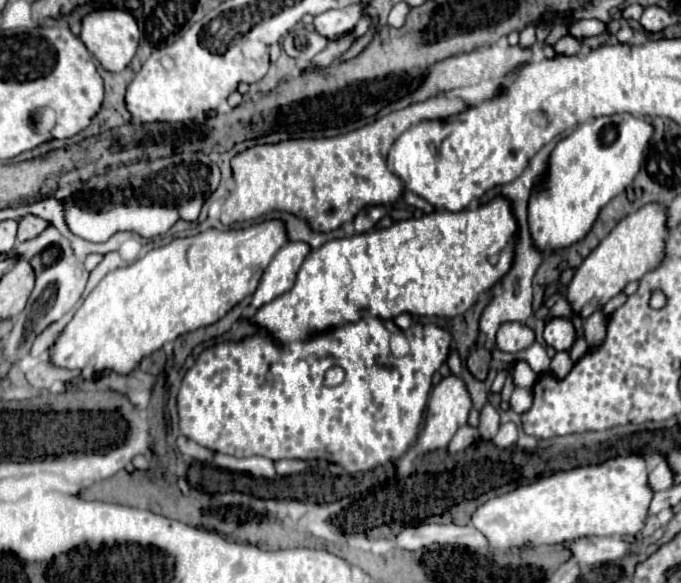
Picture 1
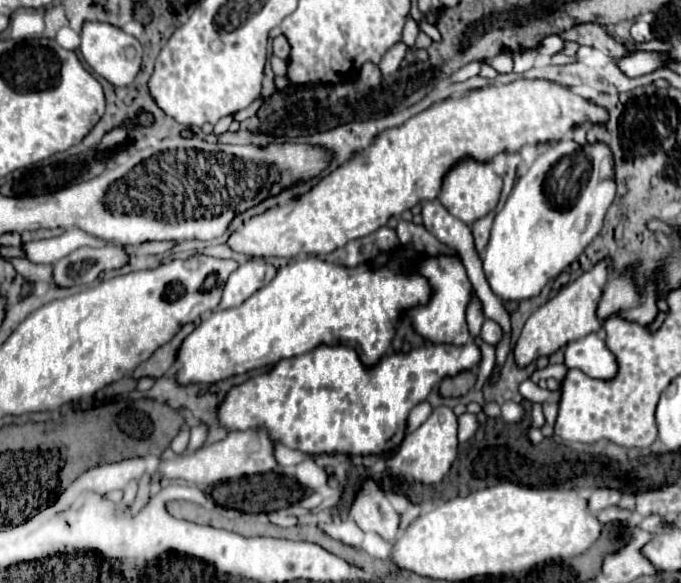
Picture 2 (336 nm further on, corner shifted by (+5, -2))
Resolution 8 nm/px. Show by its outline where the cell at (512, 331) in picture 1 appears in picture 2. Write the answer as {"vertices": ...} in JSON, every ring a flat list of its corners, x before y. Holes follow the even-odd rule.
{"vertices":[[485,320,485,322,483,322,481,338,483,338,487,344,495,346,495,344,501,340,501,334,503,334,503,330,501,330,501,326,497,326,497,322,493,322,493,320]]}

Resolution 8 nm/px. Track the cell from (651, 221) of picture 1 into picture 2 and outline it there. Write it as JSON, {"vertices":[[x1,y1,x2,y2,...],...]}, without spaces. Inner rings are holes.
{"vertices":[[601,260,589,272,585,272,581,278,567,284,555,298,551,298,547,304,537,308,535,314,529,316,529,320,525,322,523,332,521,332,521,336,513,348,513,358,515,358,515,364,519,368,533,364,539,356,549,358,559,348,567,346,569,342,585,338,587,334,593,334,601,328,601,320,597,318,595,310,597,310,597,302,601,298,603,286,607,284,609,266,611,266,609,260]]}

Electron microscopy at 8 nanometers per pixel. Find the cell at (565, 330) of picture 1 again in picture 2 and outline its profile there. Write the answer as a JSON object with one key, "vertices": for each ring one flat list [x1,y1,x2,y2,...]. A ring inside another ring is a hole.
{"vertices":[[589,334,577,342,569,342,565,348,565,366,577,368,595,380,613,380,619,372,619,364,605,340,597,334]]}

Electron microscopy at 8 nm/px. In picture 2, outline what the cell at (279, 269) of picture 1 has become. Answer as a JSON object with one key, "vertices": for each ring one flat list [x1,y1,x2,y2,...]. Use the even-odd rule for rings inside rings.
{"vertices":[[241,262,237,270,231,272,221,298,221,308,237,308,241,302,245,302,251,294,255,294,261,286,267,286,273,276,275,268,265,262]]}

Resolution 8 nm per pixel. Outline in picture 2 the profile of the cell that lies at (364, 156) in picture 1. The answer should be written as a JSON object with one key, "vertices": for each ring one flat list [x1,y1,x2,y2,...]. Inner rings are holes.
{"vertices":[[519,78,503,86,485,86,481,90,471,90,461,96,451,96,439,104,433,104,425,112,409,118,403,126,381,132,371,144,371,148,355,154,353,160,323,178,311,192,303,194,299,202,291,202,285,208,271,208,269,212,247,220,241,230,231,234,227,244,231,246,231,250,251,258,293,258,301,252,325,256,345,246,349,240,369,236,377,228,385,226,391,216,399,216,401,212,413,208,419,200,435,200,443,188,445,174,467,158,473,158,475,162,491,162,497,154,519,152,525,144,557,142,565,138,577,124,605,124,607,120,609,112,603,106,597,106,573,94,567,86,541,78]]}

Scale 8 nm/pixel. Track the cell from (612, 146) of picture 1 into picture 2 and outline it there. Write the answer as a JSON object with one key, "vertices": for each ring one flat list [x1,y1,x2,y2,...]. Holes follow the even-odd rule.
{"vertices":[[597,142,585,148,571,144,563,154,557,146,561,148,561,144,553,144,549,156,545,150,537,156,493,220,491,238,483,252,483,272,491,290,505,302,539,296,549,280,575,262,599,234,605,212,615,198,613,154,605,144]]}

